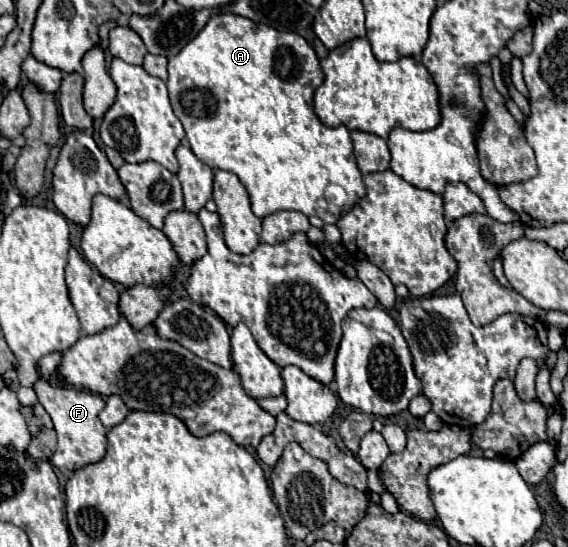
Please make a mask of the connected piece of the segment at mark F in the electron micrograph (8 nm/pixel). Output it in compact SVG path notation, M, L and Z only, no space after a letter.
M41 379L33 387L35 387L35 393L39 397L39 403L51 415L57 437L59 437L59 445L51 457L51 463L59 471L69 475L69 473L73 473L85 465L101 461L105 455L107 439L105 439L105 427L99 421L99 413L105 407L105 401L95 393L79 391L73 387L53 387Z

